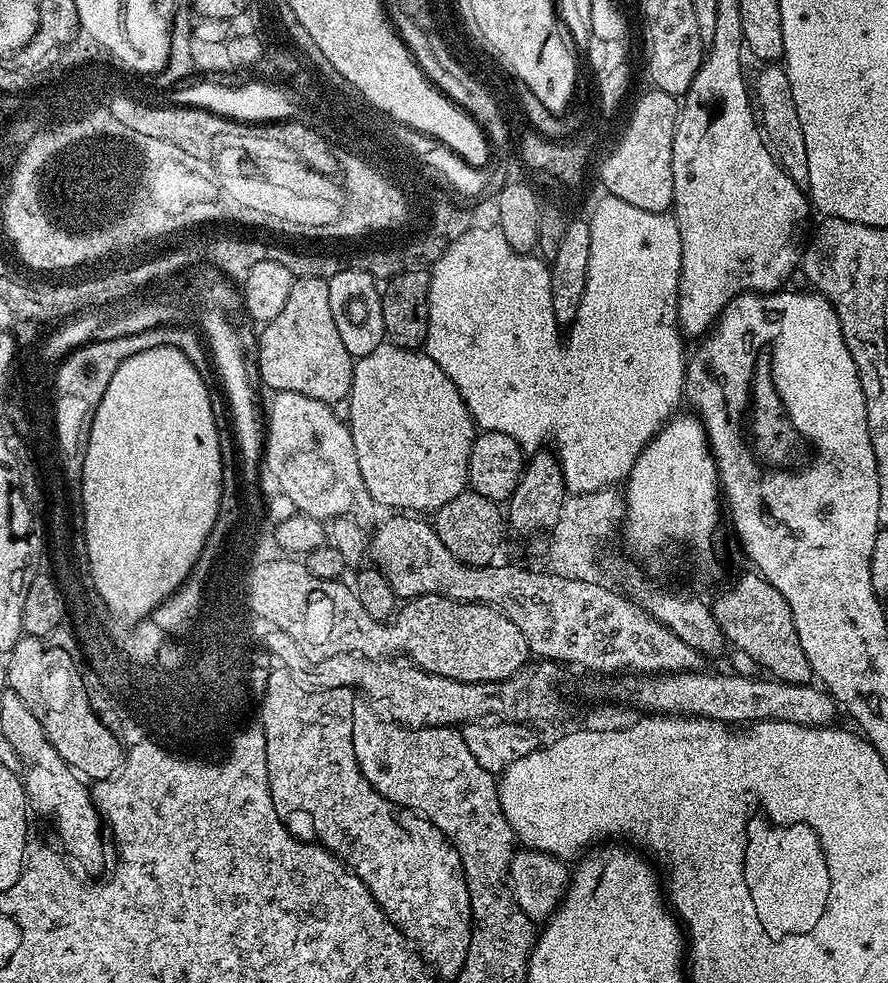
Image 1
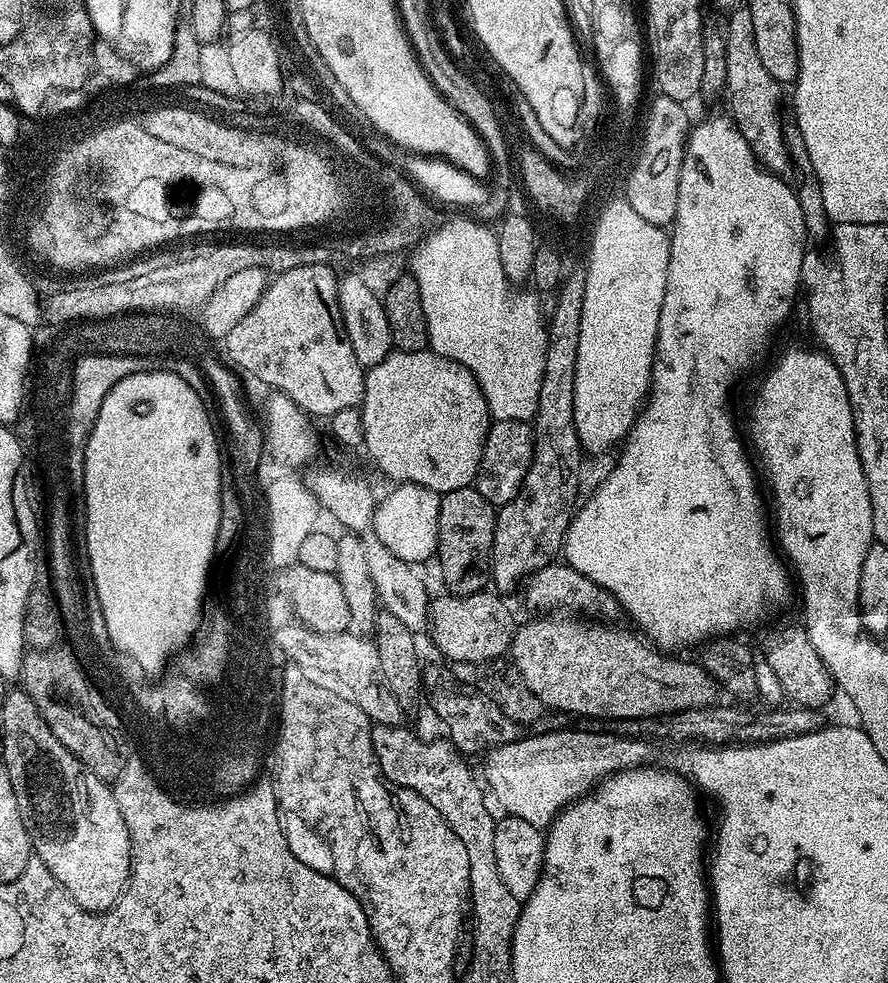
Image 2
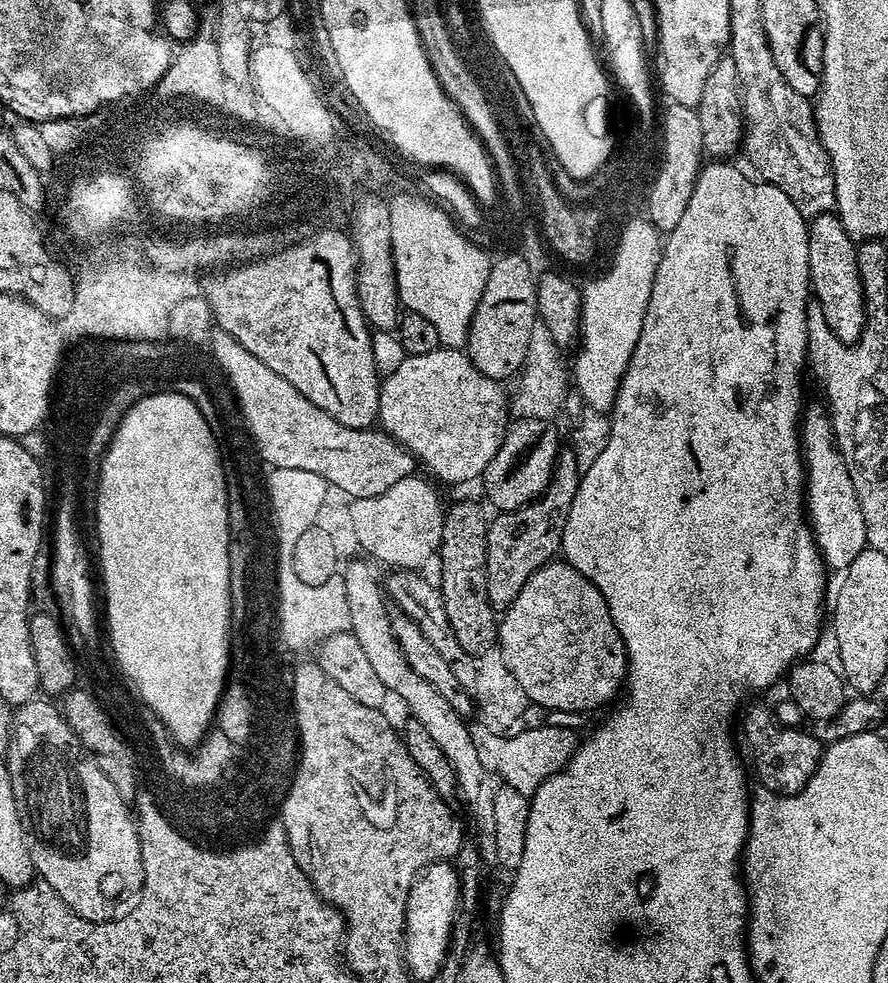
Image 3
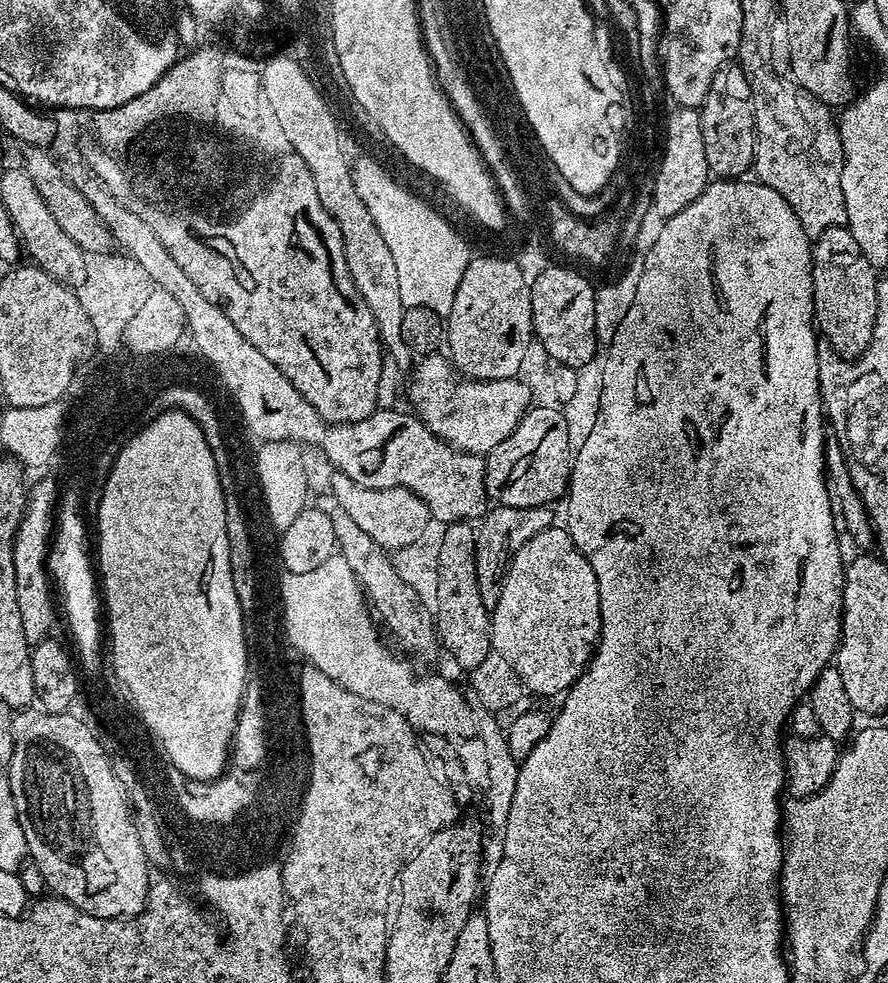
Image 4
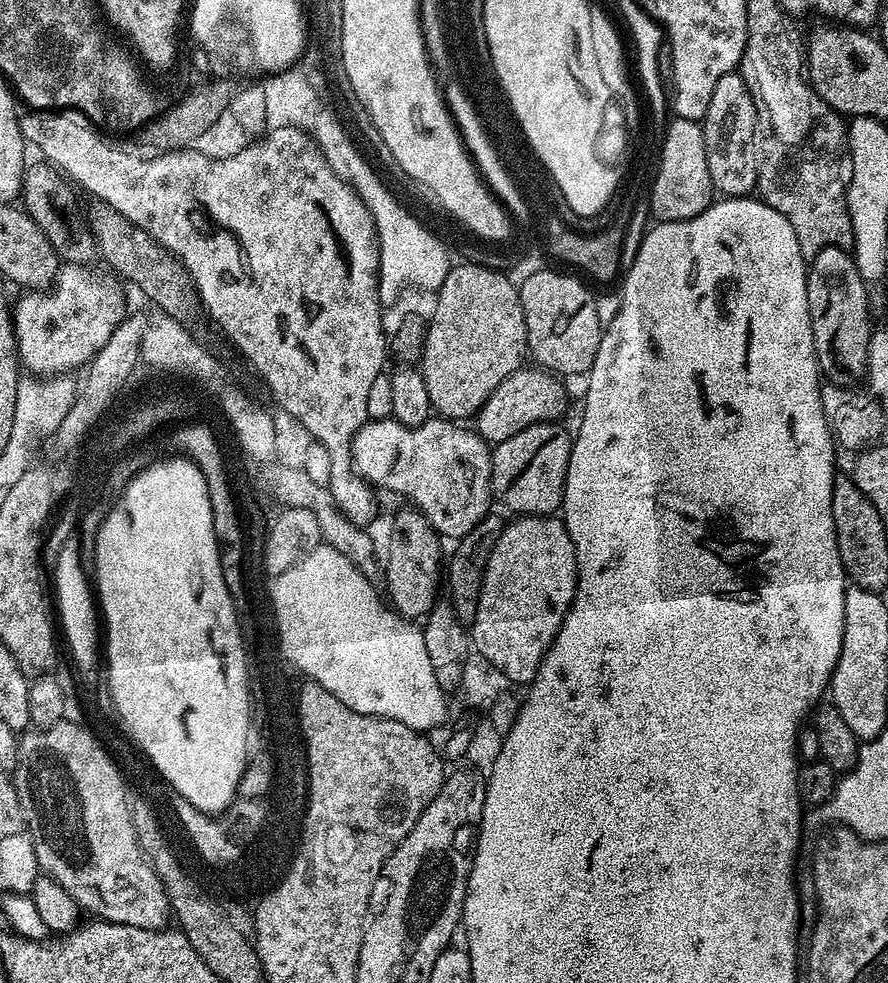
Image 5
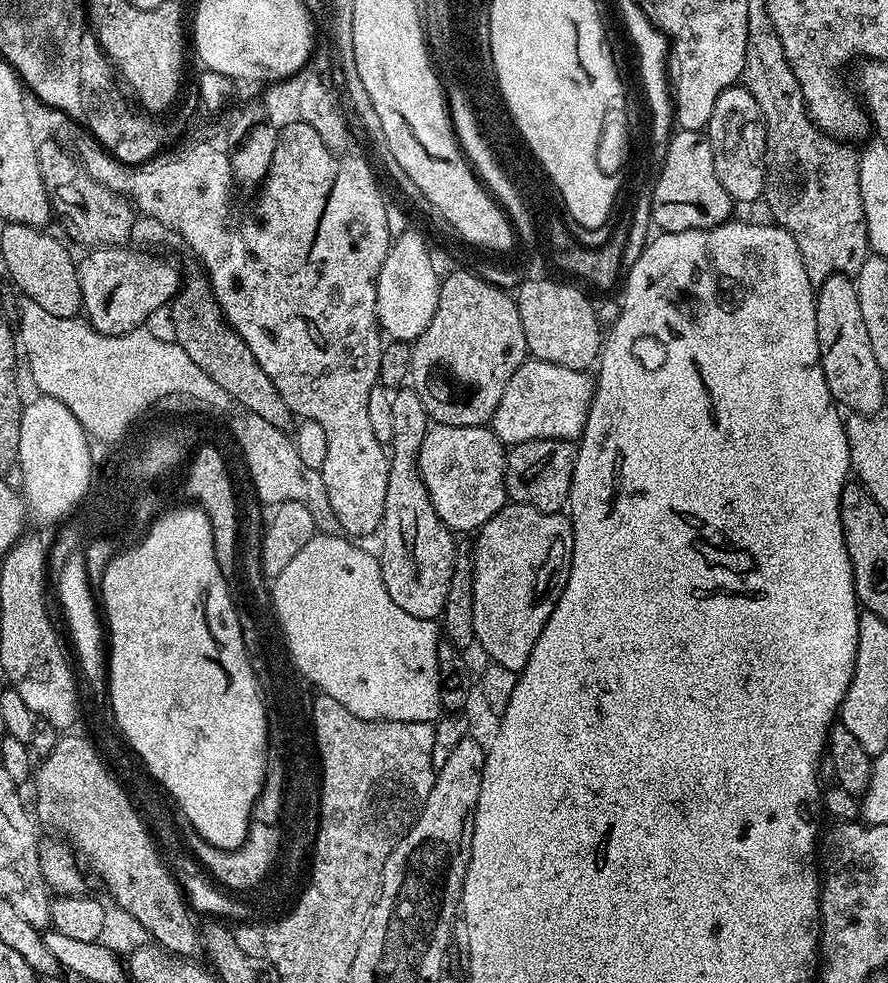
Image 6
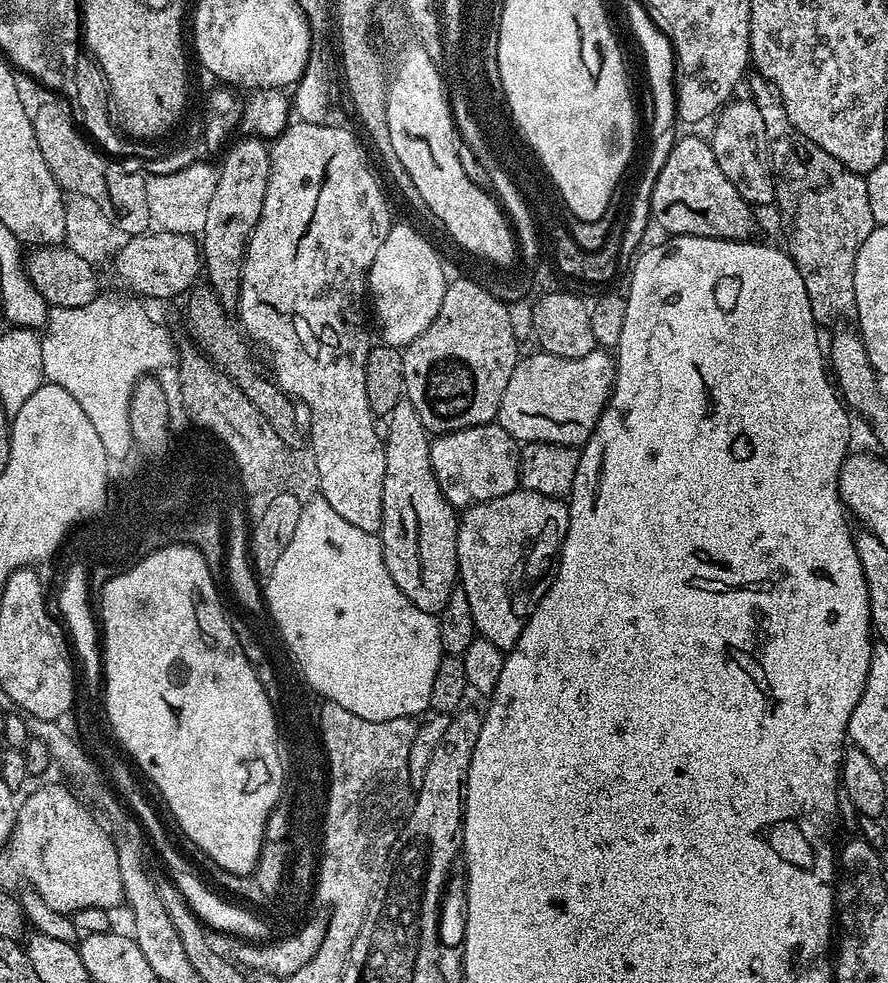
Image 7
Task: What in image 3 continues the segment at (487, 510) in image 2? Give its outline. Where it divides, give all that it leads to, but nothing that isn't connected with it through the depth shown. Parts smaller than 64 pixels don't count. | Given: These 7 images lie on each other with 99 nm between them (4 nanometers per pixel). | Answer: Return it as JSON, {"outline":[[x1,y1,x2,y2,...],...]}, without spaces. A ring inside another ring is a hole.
{"outline":[[468,500,462,501,461,504,450,506,448,504,444,512,444,525,438,551,438,561,440,560,438,589,448,615,449,625,461,646,473,654,480,654,489,649,498,636,498,620,497,617,492,617,494,609,488,598,487,534,489,523,489,517,484,517,483,510]]}

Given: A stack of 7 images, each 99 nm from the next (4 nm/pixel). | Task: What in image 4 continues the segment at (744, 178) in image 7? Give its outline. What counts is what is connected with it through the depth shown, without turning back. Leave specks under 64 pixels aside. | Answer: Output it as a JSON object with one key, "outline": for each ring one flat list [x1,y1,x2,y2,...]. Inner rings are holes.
{"outline":[[729,62,714,74,710,90,698,109,702,126,702,146,706,146,708,171,717,181,736,182,749,175,756,159,756,119,748,72]]}

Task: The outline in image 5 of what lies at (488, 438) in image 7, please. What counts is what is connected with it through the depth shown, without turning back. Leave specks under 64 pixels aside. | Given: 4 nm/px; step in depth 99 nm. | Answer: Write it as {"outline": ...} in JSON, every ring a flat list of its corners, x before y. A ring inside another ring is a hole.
{"outline":[[391,418,375,420,373,419,371,422,363,424,355,439,352,440,352,466,355,468,356,473,377,489,383,490,383,488,389,488,390,491,397,492,400,496,405,496,408,499,405,501,415,505,420,513,432,523,432,527,436,529,441,537,447,538,447,536,453,536,453,538,459,538,470,534,470,530,474,530,474,526,478,526,478,522,489,515,491,508,488,507,494,504,494,497,492,495,492,448,488,441,483,440,479,432,473,430,471,427,461,426,457,421,447,418,430,418,425,424,420,424,416,428,408,428]]}

